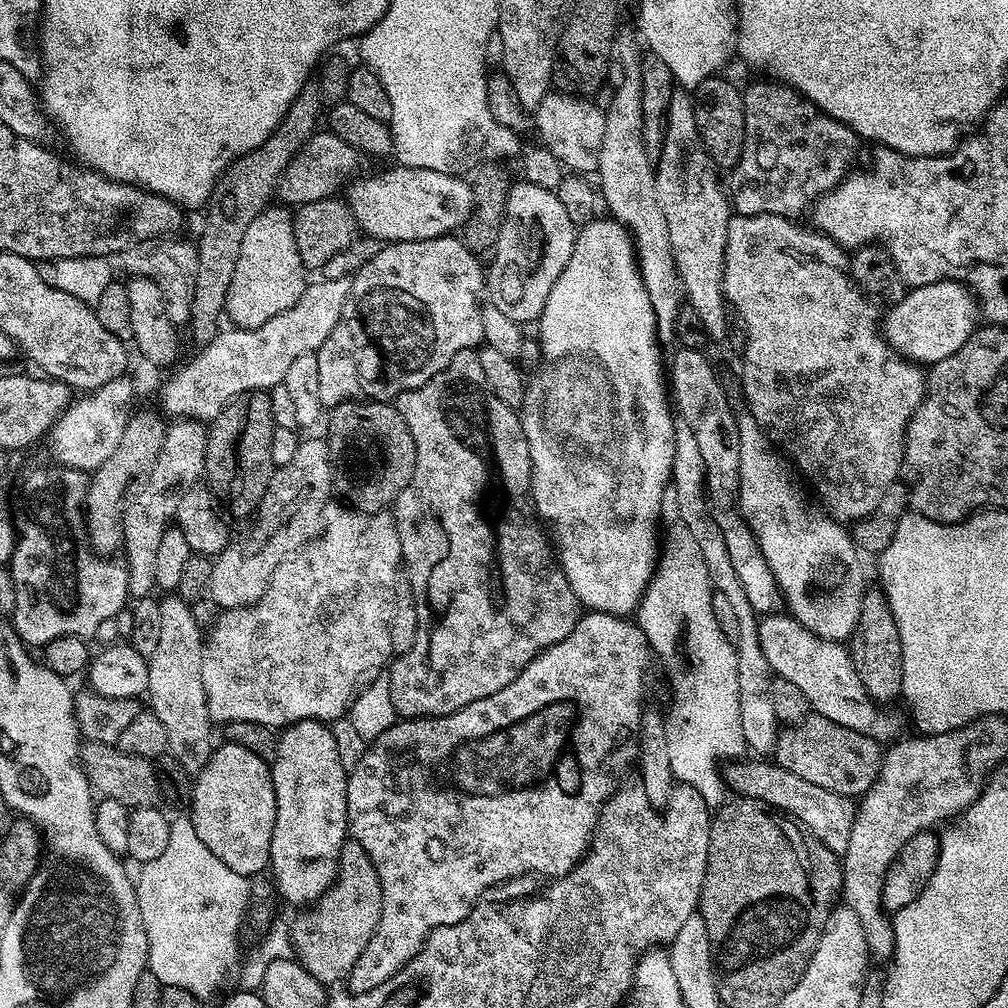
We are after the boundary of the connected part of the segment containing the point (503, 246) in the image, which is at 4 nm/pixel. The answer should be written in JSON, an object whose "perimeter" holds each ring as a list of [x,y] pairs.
{"perimeter":[[[525,180],[513,183],[507,194],[497,242],[492,249],[492,262],[486,270],[486,294],[489,295],[489,303],[516,323],[538,320],[554,282],[565,269],[566,262],[570,262],[577,231],[578,226],[570,220],[553,189],[536,186]]]}

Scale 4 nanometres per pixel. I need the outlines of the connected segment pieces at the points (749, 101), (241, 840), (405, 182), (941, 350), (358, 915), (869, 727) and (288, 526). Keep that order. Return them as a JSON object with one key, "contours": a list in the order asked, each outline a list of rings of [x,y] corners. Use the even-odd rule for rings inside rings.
{"contours":[[[[779,82],[768,83],[772,84],[752,84],[743,89],[744,141],[742,154],[736,167],[730,172],[730,204],[742,216],[774,214],[800,218],[796,216],[802,215],[803,212],[805,215],[821,196],[837,188],[844,177],[853,171],[852,163],[855,162],[856,151],[862,144],[854,129],[818,110],[818,106],[814,106],[796,89]]],[[[221,743],[213,751],[212,756],[202,766],[202,770],[195,773],[192,785],[192,799],[190,801],[190,819],[198,838],[214,854],[214,858],[222,858],[230,870],[252,878],[255,872],[269,867],[270,842],[276,825],[276,799],[274,798],[274,780],[269,761],[258,758],[258,754],[250,754],[246,746]]],[[[391,166],[377,176],[368,176],[365,180],[356,178],[347,185],[346,203],[352,216],[356,219],[356,227],[361,233],[373,236],[379,242],[414,242],[415,240],[433,240],[439,236],[447,236],[463,229],[470,219],[473,208],[472,186],[467,179],[459,180],[448,172],[438,170],[422,170],[421,168],[401,168]]],[[[939,280],[905,291],[902,302],[887,309],[882,331],[889,349],[921,366],[931,366],[950,358],[977,331],[978,301],[958,280]]],[[[345,839],[340,858],[336,862],[336,881],[293,924],[290,924],[292,951],[295,959],[318,982],[331,986],[347,981],[354,962],[366,950],[366,942],[376,933],[376,927],[384,915],[382,886],[376,868],[370,862],[366,850],[357,840]]],[[[768,614],[758,623],[758,642],[762,642],[762,654],[770,662],[773,673],[795,684],[815,715],[829,718],[846,729],[866,734],[877,743],[884,744],[899,737],[900,722],[876,707],[864,689],[852,653],[841,643],[823,640],[808,632],[791,614]]],[[[301,439],[294,459],[273,471],[260,503],[260,511],[251,525],[252,533],[237,544],[236,541],[229,543],[211,561],[208,592],[217,609],[249,608],[251,604],[258,603],[262,594],[266,594],[276,567],[289,556],[295,556],[304,545],[312,543],[323,532],[329,507],[328,492],[330,496],[332,491],[332,459],[327,439]]]]}

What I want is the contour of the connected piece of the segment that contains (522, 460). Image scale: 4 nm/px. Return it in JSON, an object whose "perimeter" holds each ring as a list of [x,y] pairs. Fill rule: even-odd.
{"perimeter":[[[475,351],[454,354],[450,367],[439,372],[430,382],[418,386],[414,390],[406,390],[396,397],[398,414],[406,422],[410,434],[414,438],[416,465],[410,482],[400,491],[394,505],[394,519],[398,538],[400,539],[400,555],[403,567],[408,568],[408,584],[412,587],[412,596],[420,600],[416,608],[414,623],[418,626],[418,634],[414,638],[414,646],[406,654],[396,656],[391,661],[386,675],[390,682],[390,698],[394,704],[397,717],[423,718],[425,716],[445,716],[454,714],[470,702],[478,702],[482,698],[490,698],[490,694],[498,694],[539,652],[545,652],[550,646],[562,642],[574,630],[578,619],[578,601],[574,590],[570,590],[570,582],[560,569],[549,533],[545,525],[536,515],[529,492],[532,486],[532,463],[530,452],[526,446],[526,436],[520,425],[520,417],[510,406],[503,404],[489,388],[484,387],[484,376],[480,372],[480,361]]]}

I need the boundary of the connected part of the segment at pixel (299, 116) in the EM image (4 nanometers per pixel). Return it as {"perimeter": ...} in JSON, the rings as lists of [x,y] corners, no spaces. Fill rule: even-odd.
{"perimeter":[[[306,86],[298,94],[298,98],[294,98],[290,110],[282,118],[282,122],[276,127],[274,134],[270,134],[270,138],[266,138],[266,142],[262,142],[262,146],[250,150],[250,154],[240,156],[235,162],[228,165],[228,168],[217,180],[215,188],[212,189],[212,196],[206,201],[208,213],[204,216],[204,229],[200,232],[200,241],[195,241],[194,244],[198,266],[194,274],[192,314],[188,318],[186,331],[192,335],[192,340],[196,346],[203,346],[216,337],[218,331],[216,323],[219,322],[220,316],[222,320],[225,315],[226,294],[230,288],[230,278],[234,278],[234,266],[238,266],[238,253],[242,250],[242,238],[246,235],[246,229],[249,228],[250,222],[254,222],[254,218],[258,218],[258,214],[262,214],[264,209],[273,203],[280,187],[280,176],[286,170],[286,166],[290,166],[290,162],[298,154],[298,150],[302,150],[302,146],[307,144],[312,137],[312,133],[317,131],[319,124],[316,123],[319,120],[321,123],[322,101],[320,92],[314,86]]]}

